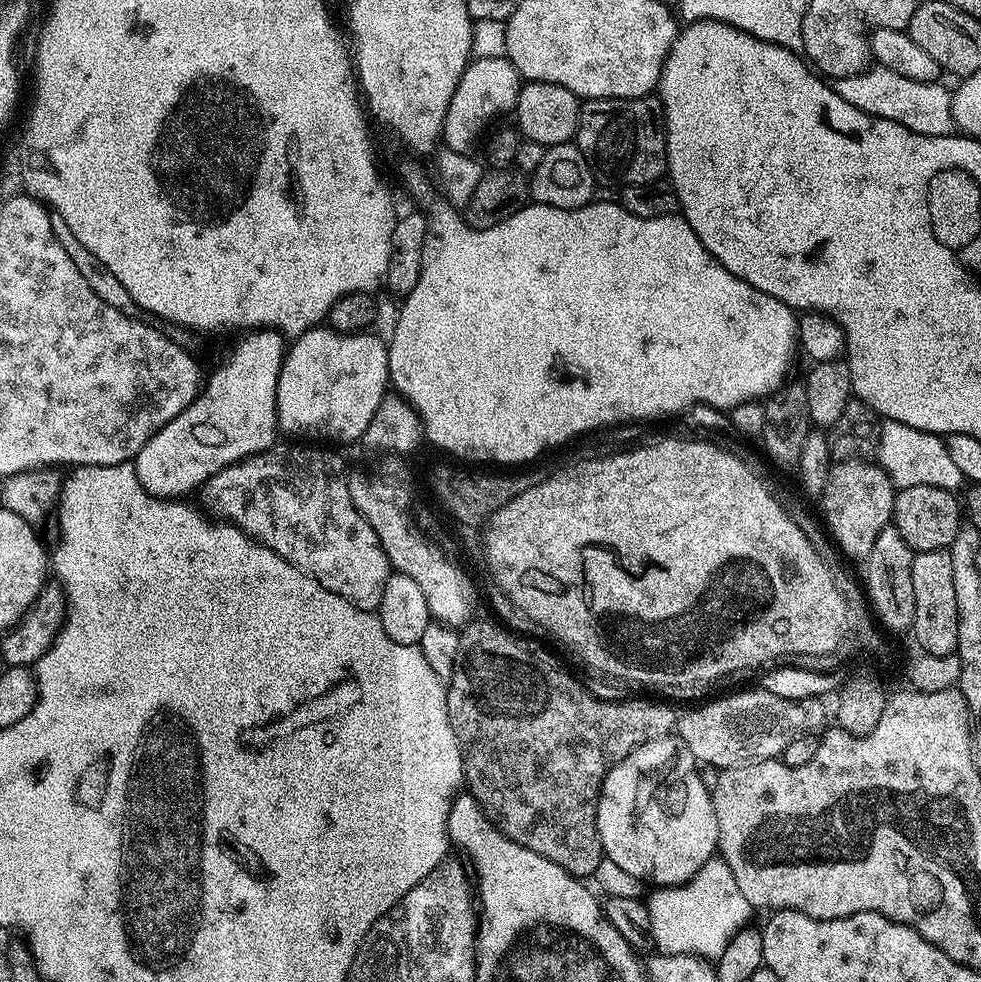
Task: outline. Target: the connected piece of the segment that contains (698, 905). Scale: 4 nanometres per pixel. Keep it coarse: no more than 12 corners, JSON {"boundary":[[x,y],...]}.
{"boundary":[[730,866],[647,897],[661,953],[719,958],[754,912]]}

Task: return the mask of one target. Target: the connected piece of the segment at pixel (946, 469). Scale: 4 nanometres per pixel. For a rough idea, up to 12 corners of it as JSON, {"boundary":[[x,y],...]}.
{"boundary":[[884,420],[874,456],[897,489],[965,483],[934,432]]}

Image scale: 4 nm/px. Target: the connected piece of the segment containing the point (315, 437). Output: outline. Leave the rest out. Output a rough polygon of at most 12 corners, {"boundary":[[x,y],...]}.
{"boundary":[[307,328],[276,423],[352,444],[389,391],[385,337]]}

